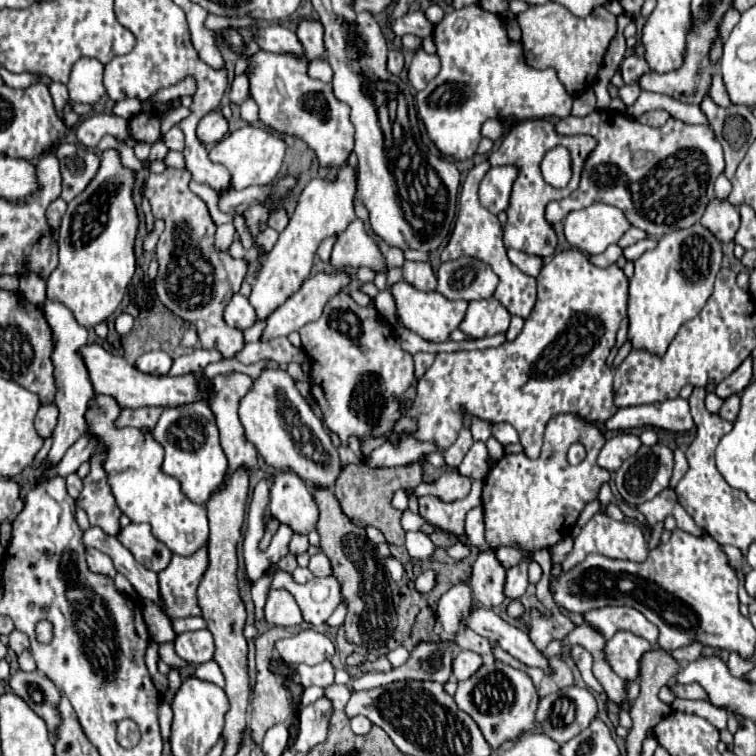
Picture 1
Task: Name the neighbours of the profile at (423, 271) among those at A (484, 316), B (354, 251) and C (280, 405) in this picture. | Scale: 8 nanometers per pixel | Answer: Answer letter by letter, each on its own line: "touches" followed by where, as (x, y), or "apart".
A: apart
B: apart
C: apart

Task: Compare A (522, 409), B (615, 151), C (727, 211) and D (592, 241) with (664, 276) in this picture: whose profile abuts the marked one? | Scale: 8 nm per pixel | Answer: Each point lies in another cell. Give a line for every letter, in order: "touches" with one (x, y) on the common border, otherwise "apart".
A: touches (627, 298)
B: touches (678, 229)
C: touches (711, 232)
D: apart

